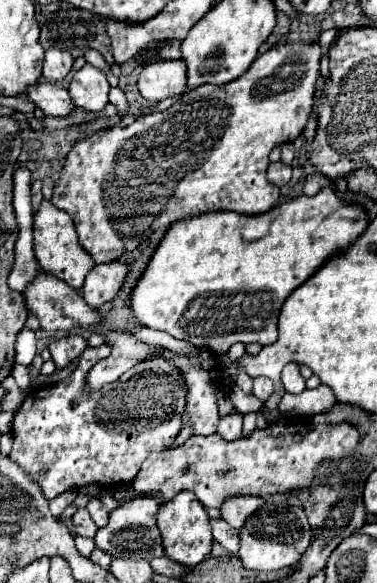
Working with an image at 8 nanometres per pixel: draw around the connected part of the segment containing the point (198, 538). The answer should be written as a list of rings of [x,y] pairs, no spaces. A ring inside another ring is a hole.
[[[178,493],[174,501],[168,501],[158,511],[158,529],[162,533],[162,545],[166,557],[170,557],[176,563],[194,567],[198,565],[210,551],[212,551],[212,529],[210,529],[210,517],[204,509],[204,505],[194,497],[194,493]]]

